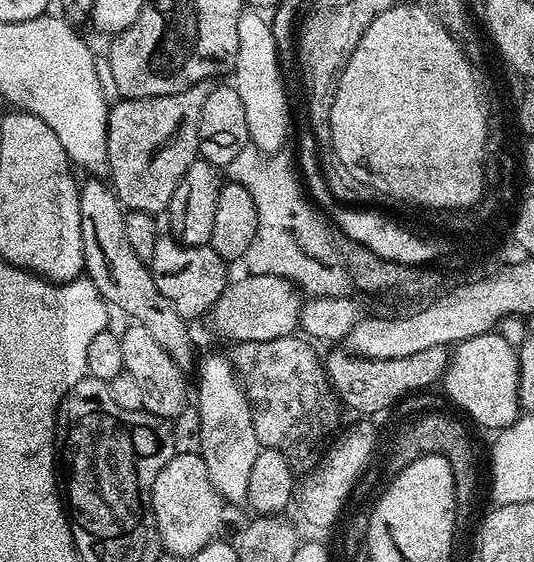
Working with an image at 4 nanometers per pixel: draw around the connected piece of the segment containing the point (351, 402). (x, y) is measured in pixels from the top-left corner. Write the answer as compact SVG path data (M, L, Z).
M431 347L422 349L422 353L410 353L410 357L397 359L363 359L361 355L332 351L322 363L322 370L328 376L332 390L345 408L357 411L360 417L375 417L379 411L395 405L399 399L407 397L411 391L420 391L423 387L432 387L443 380L448 360L449 348Z

